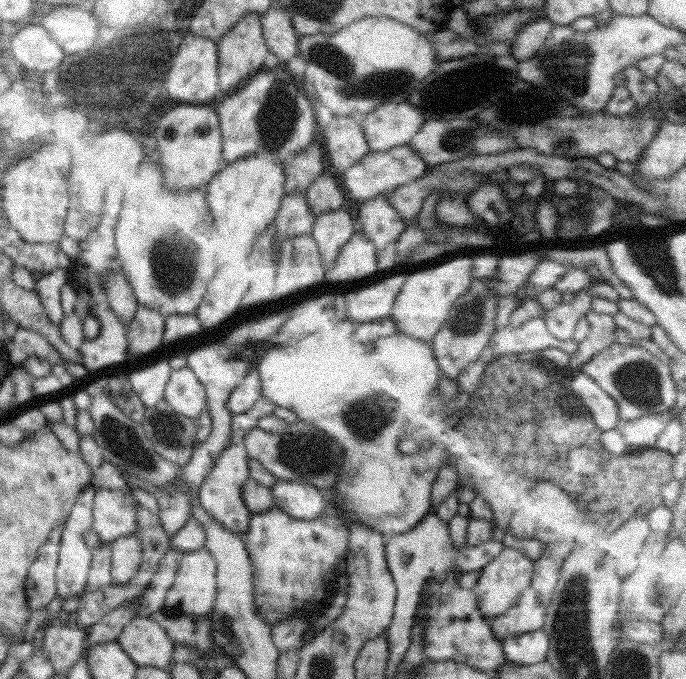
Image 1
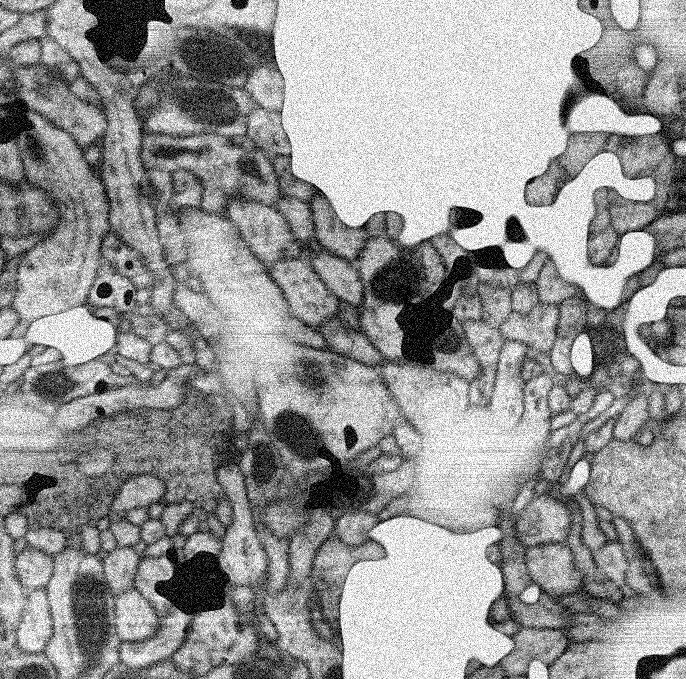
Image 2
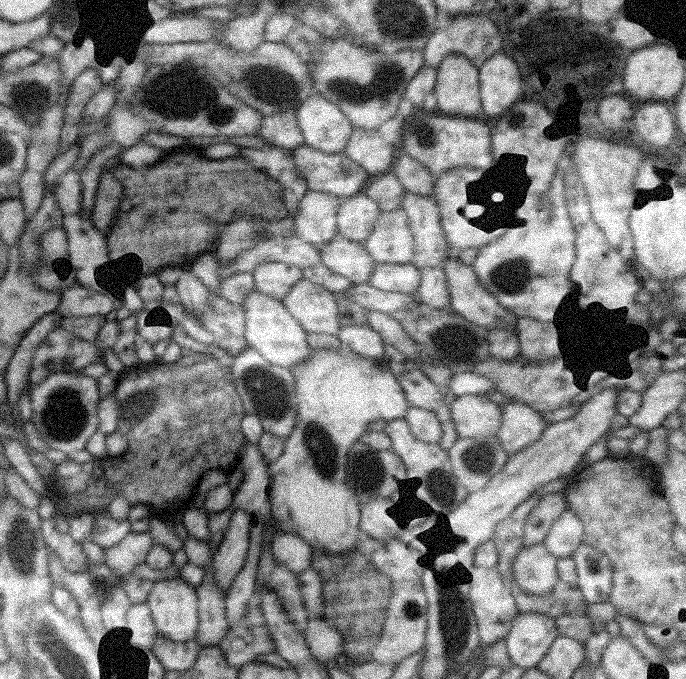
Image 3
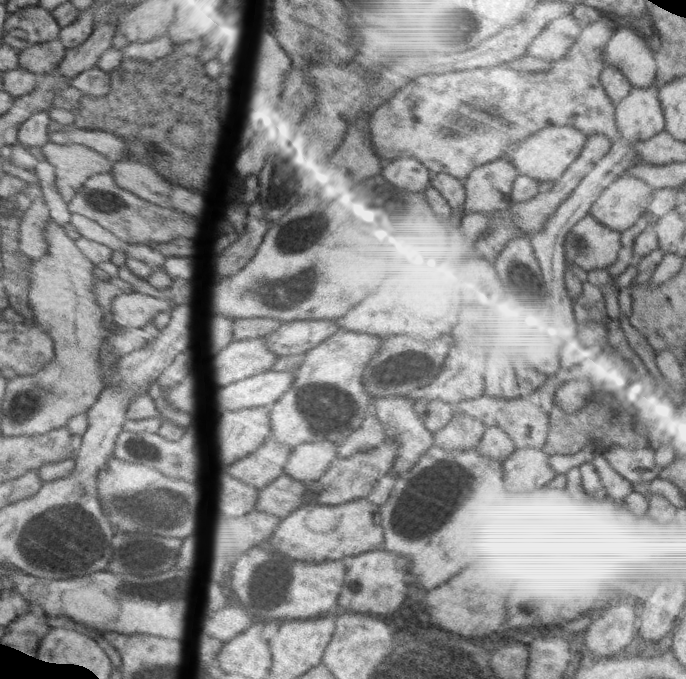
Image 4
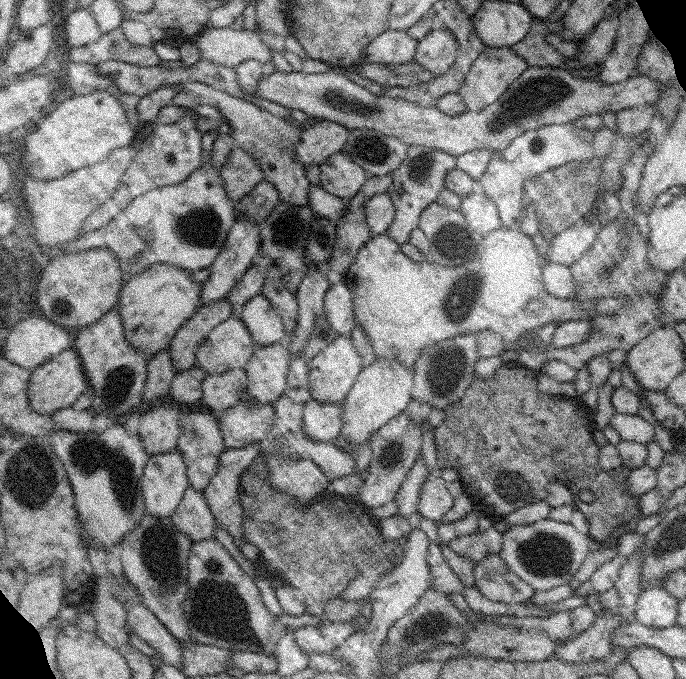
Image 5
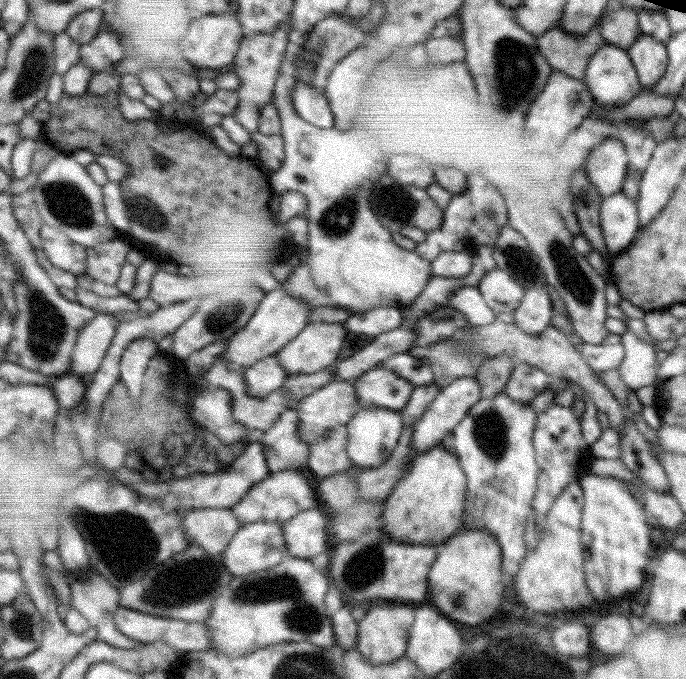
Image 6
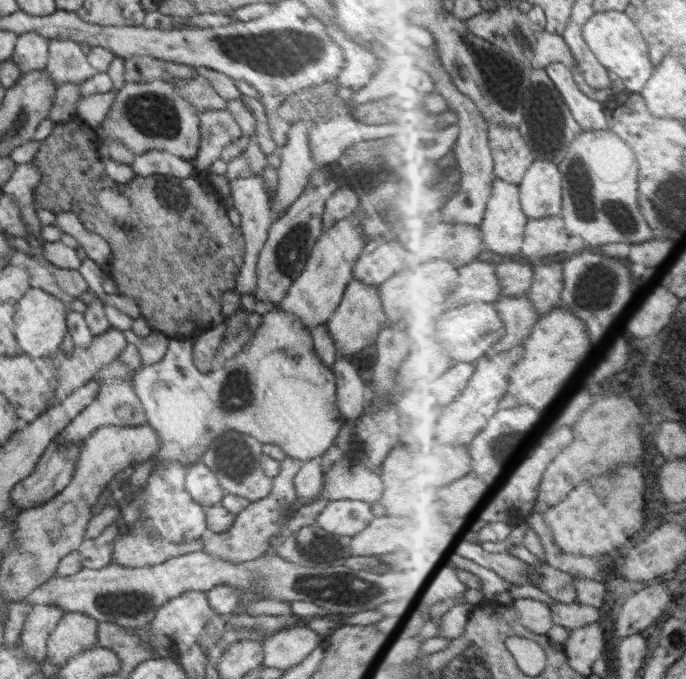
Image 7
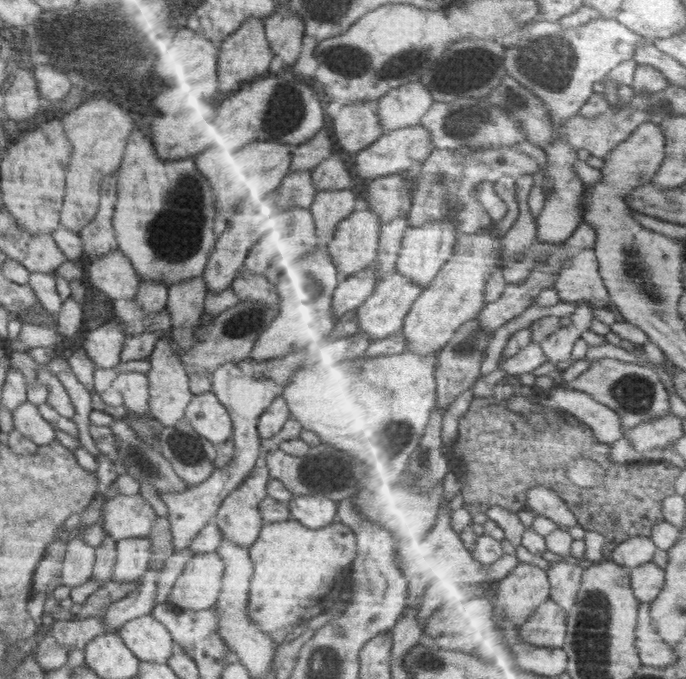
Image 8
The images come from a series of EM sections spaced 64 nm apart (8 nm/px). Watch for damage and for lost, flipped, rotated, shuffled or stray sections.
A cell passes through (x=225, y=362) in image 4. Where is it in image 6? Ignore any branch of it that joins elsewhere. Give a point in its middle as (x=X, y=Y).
(x=317, y=347)

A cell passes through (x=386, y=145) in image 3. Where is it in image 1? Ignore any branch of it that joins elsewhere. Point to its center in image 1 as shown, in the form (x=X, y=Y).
(x=346, y=141)

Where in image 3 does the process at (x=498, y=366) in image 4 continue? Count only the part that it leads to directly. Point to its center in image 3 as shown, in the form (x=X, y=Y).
(x=524, y=425)

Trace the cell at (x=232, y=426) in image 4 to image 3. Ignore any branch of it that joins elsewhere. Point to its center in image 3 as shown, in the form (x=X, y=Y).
(x=350, y=259)

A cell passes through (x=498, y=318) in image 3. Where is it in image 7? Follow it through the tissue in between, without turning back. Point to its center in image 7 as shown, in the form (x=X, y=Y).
(x=465, y=417)

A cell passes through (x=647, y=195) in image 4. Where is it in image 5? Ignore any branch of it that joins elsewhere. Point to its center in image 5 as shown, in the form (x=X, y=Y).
(x=436, y=51)

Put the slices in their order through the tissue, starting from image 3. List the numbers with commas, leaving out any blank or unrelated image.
3, 5, 6, 7, 1, 8, 2, 4

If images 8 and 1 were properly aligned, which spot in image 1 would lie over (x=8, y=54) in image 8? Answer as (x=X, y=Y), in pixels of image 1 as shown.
(x=24, y=95)

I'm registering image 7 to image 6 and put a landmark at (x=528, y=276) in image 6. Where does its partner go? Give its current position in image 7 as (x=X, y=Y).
(x=333, y=549)

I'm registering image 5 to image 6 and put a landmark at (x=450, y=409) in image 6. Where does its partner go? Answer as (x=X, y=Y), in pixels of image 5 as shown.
(x=227, y=266)

